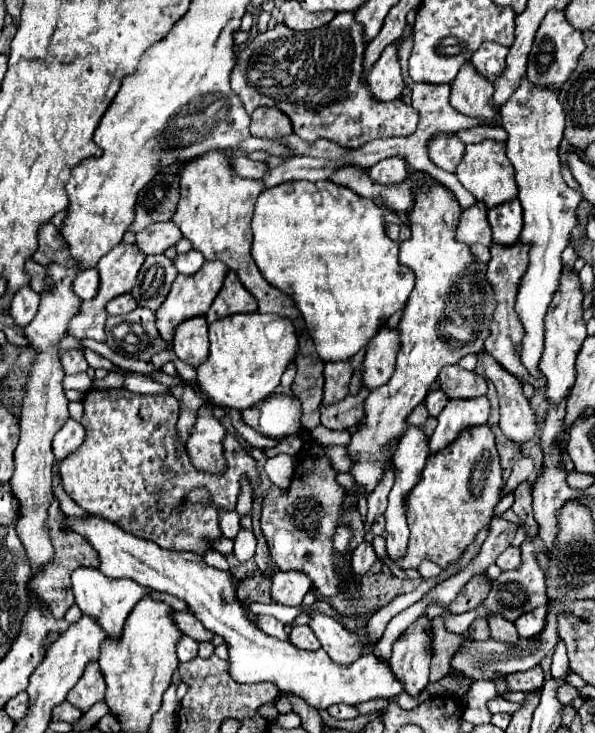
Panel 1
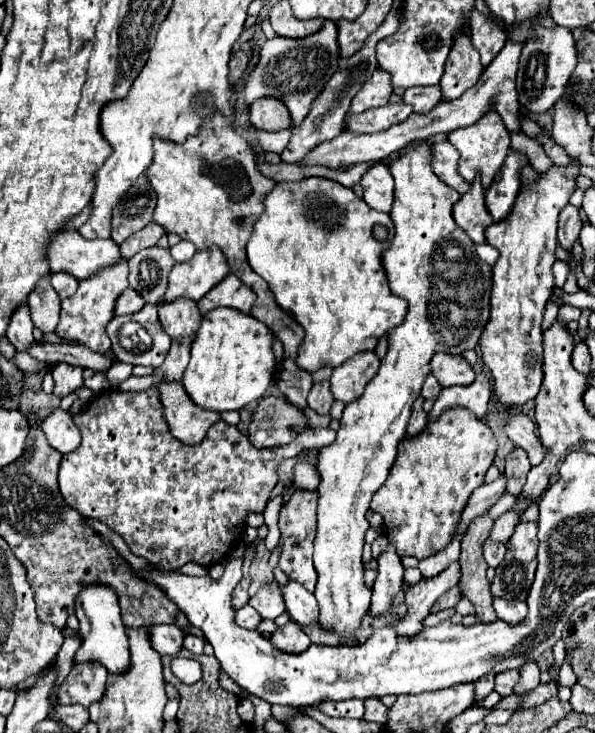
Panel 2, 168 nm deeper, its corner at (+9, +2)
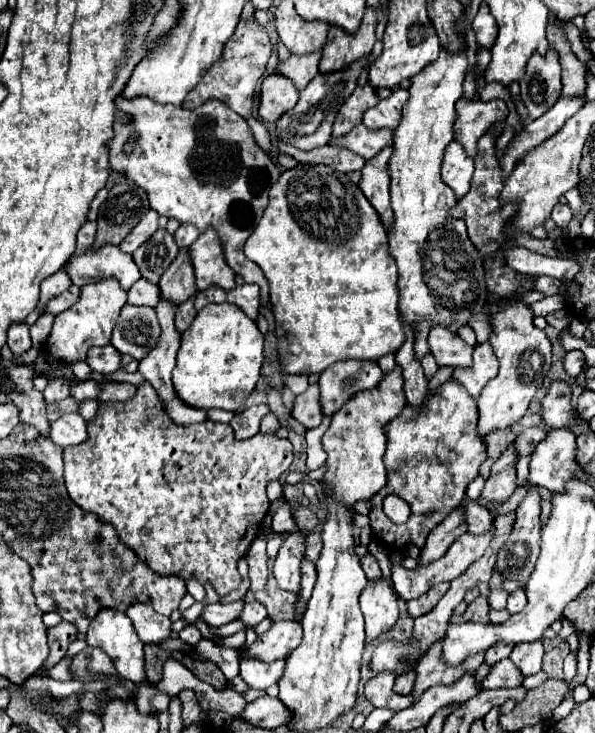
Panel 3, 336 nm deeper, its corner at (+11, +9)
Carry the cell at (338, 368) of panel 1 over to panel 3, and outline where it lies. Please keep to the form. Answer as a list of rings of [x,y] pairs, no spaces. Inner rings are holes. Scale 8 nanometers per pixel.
[[[309,385],[309,389],[295,399],[293,407],[293,417],[303,425],[303,427],[319,427],[323,421],[323,409],[319,401],[319,385]]]

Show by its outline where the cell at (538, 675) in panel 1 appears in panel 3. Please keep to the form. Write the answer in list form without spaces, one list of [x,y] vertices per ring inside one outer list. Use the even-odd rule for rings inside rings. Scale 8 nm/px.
[[[503,659],[491,667],[489,675],[483,681],[483,689],[503,689],[503,687],[517,687],[523,683],[521,671],[513,665],[511,659]]]

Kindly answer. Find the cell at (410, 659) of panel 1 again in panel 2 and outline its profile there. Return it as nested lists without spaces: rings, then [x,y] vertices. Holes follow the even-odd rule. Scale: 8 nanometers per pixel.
[[[453,562],[441,574],[411,584],[405,590],[405,604],[409,614],[395,626],[395,630],[401,636],[413,636],[415,632],[419,632],[419,628],[423,628],[423,620],[429,616],[431,606],[437,602],[441,594],[459,584],[459,576],[461,576],[461,564]]]

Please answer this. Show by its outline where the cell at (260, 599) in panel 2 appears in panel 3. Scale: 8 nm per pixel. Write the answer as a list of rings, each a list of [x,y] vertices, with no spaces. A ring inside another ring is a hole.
[[[249,601],[249,603],[245,603],[243,613],[241,613],[241,621],[245,621],[249,627],[257,627],[257,623],[263,621],[265,617],[267,617],[265,605],[261,605],[259,601]]]

